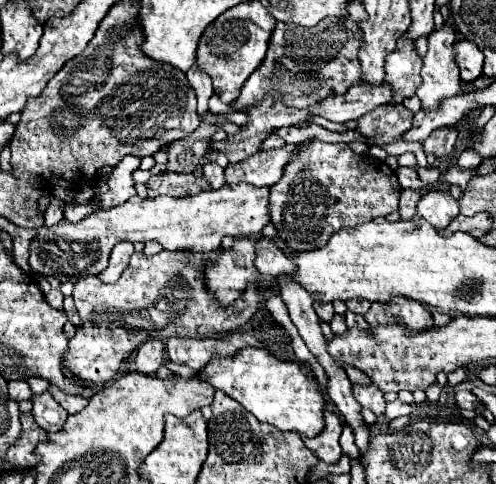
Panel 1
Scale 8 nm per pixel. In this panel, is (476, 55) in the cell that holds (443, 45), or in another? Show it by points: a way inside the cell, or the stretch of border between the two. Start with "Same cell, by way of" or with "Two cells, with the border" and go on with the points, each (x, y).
Two cells, with the border (456, 40), (456, 43), (454, 44), (455, 61), (457, 62), (457, 67), (459, 67), (460, 69), (460, 76), (462, 82)

